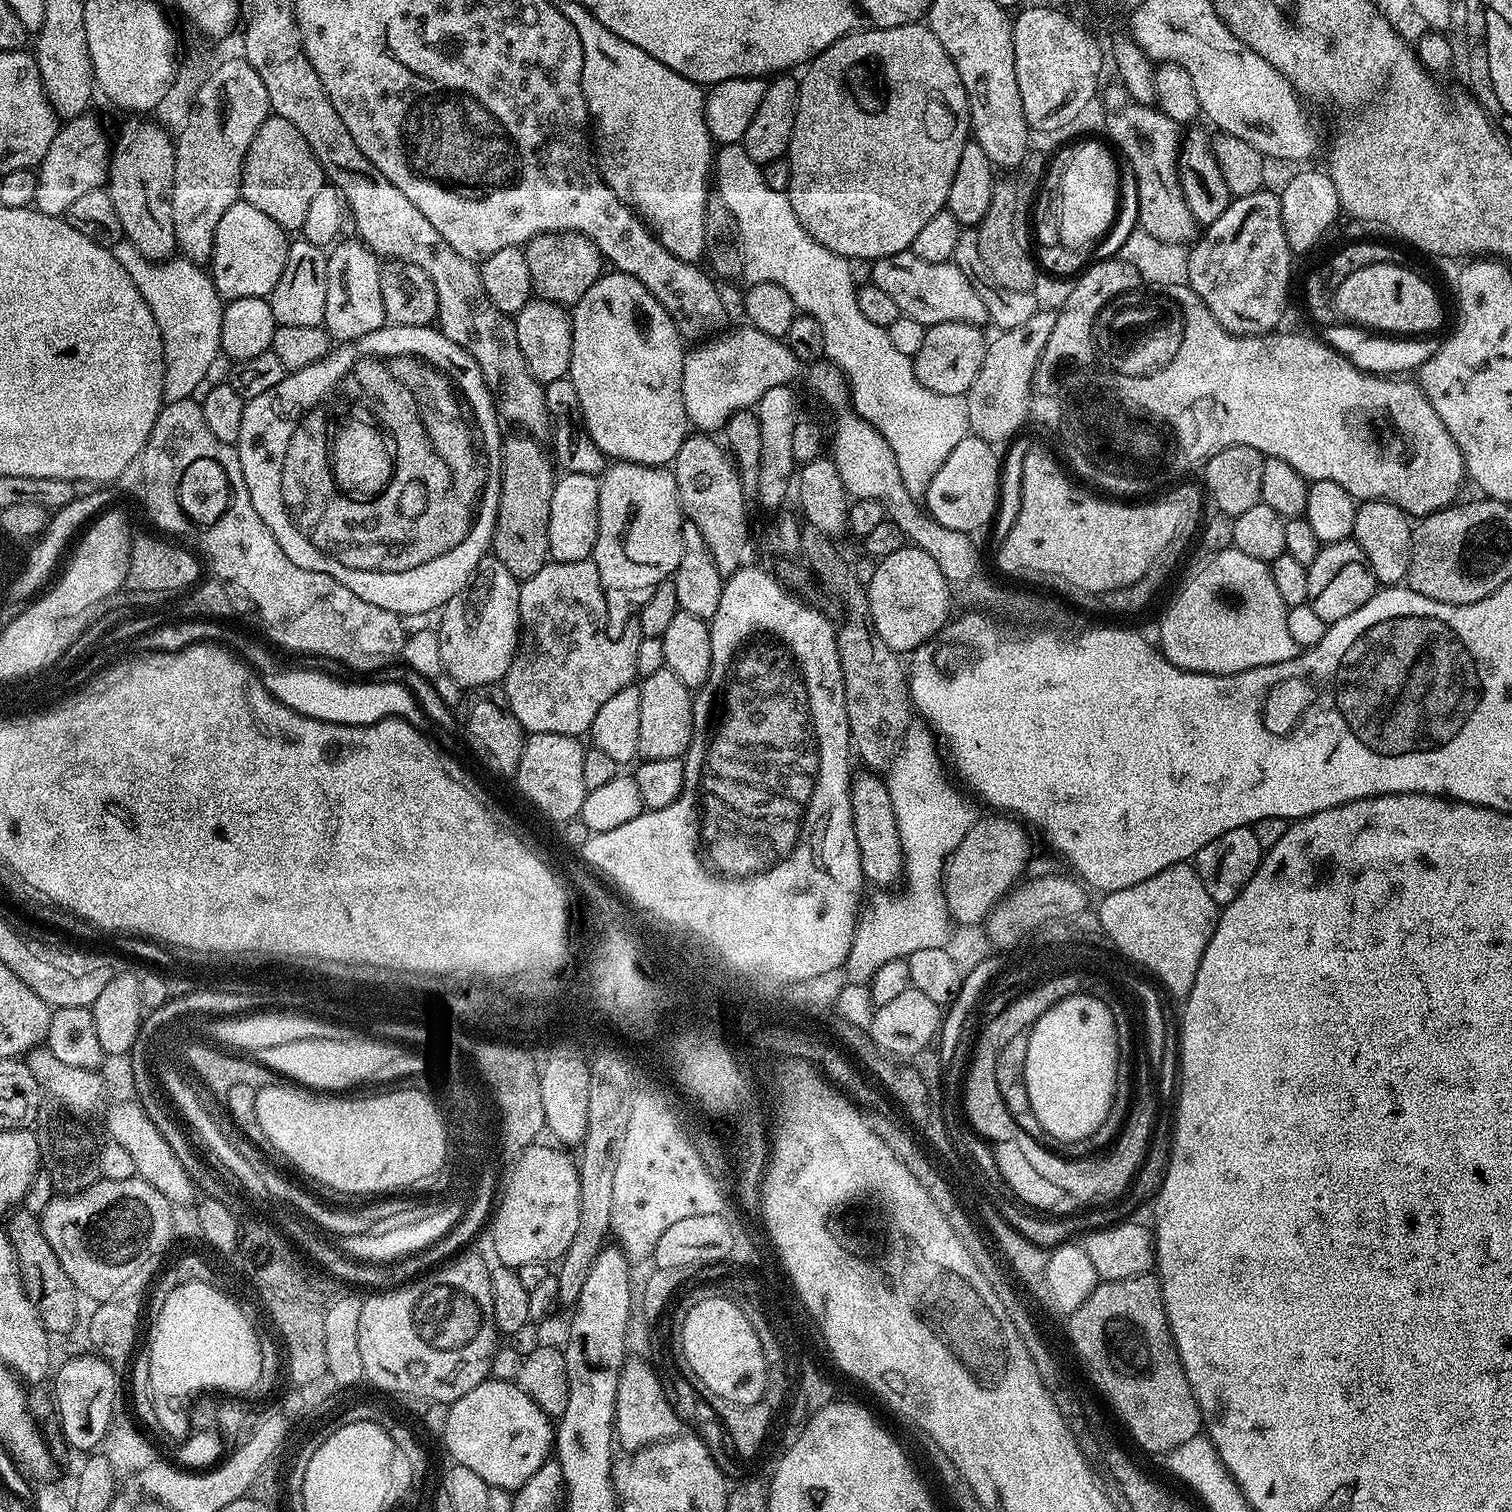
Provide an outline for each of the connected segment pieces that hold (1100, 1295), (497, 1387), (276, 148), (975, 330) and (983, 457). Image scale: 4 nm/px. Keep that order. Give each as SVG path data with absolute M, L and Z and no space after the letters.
M1155 1275L1097 1283L1090 1298L1067 1320L1068 1336L1092 1371L1097 1390L1112 1403L1138 1447L1167 1454L1201 1435L1200 1407L1172 1341L1160 1281Z
M483 1380L447 1410L442 1437L451 1459L474 1470L489 1488L521 1488L553 1455L553 1421L513 1381Z
M268 115L262 126L258 126L258 134L254 134L250 150L246 150L240 179L240 194L244 201L262 210L262 214L269 218L274 218L274 222L278 222L285 232L296 234L306 222L310 201L314 194L318 194L318 190L322 190L325 182L322 166L310 150L306 138L302 138L302 134L298 134L298 130L294 130L286 118Z
M962 322L931 325L922 338L922 350L918 350L914 358L918 382L938 394L964 396L974 378L978 378L978 370L982 366L986 336L980 332L983 331L977 325Z
M969 434L950 450L950 458L942 462L942 470L934 474L926 497L927 515L946 530L976 534L983 524L993 523L1000 499L1000 466L997 449L981 436Z

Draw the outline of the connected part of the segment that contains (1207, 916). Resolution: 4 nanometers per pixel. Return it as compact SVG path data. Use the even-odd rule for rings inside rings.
M1188 862L1175 864L1138 886L1109 892L1101 900L1100 928L1112 939L1111 947L1121 957L1149 968L1174 995L1186 998L1221 913L1214 898L1206 894L1195 867Z

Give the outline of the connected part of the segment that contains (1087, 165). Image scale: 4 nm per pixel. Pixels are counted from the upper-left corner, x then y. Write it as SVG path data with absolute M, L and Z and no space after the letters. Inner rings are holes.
M1088 138L1080 142L1085 144L1077 143L1072 148L1066 174L1062 174L1059 243L1071 248L1083 249L1084 244L1095 245L1116 220L1116 211L1120 203L1118 160L1107 143L1099 144L1098 141L1100 140L1096 138Z

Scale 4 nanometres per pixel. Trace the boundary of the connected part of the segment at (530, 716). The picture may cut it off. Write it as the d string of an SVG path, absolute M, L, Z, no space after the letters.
M552 560L530 579L520 584L520 642L516 645L516 657L510 662L502 687L510 702L514 718L525 733L566 734L583 737L591 729L598 709L613 694L637 679L636 663L641 642L639 619L632 621L620 632L617 640L611 640L604 629L608 620L608 600L598 566L593 560L582 562L558 562Z

